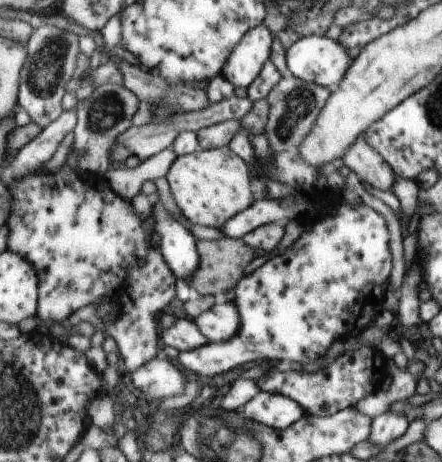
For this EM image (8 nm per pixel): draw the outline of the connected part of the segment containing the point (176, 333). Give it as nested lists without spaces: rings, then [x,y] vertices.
[[[192,318],[178,319],[174,326],[165,331],[162,335],[163,344],[180,352],[197,351],[211,342]]]

